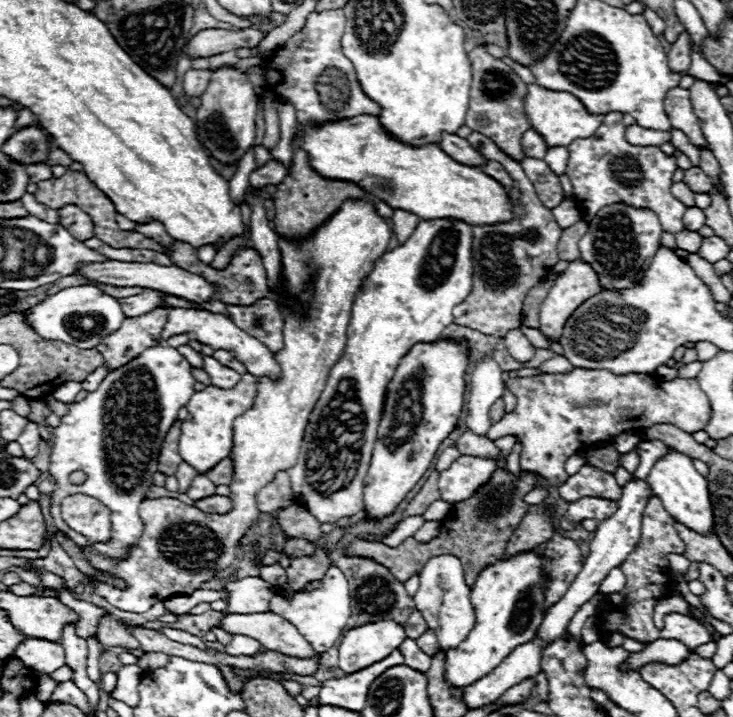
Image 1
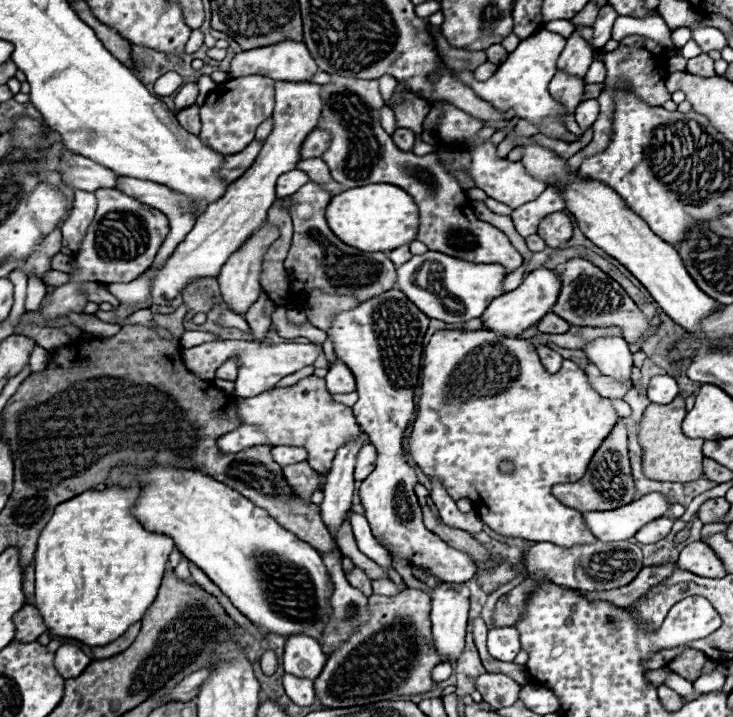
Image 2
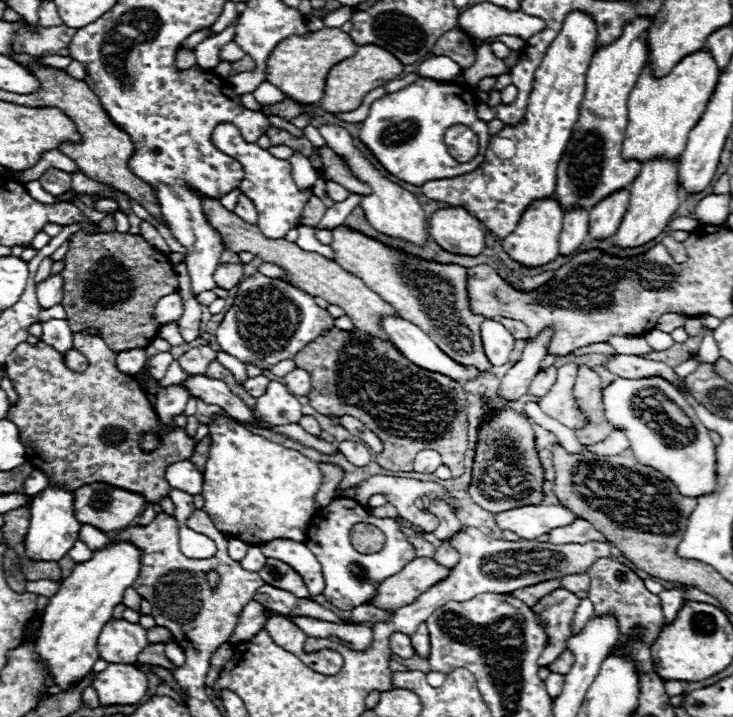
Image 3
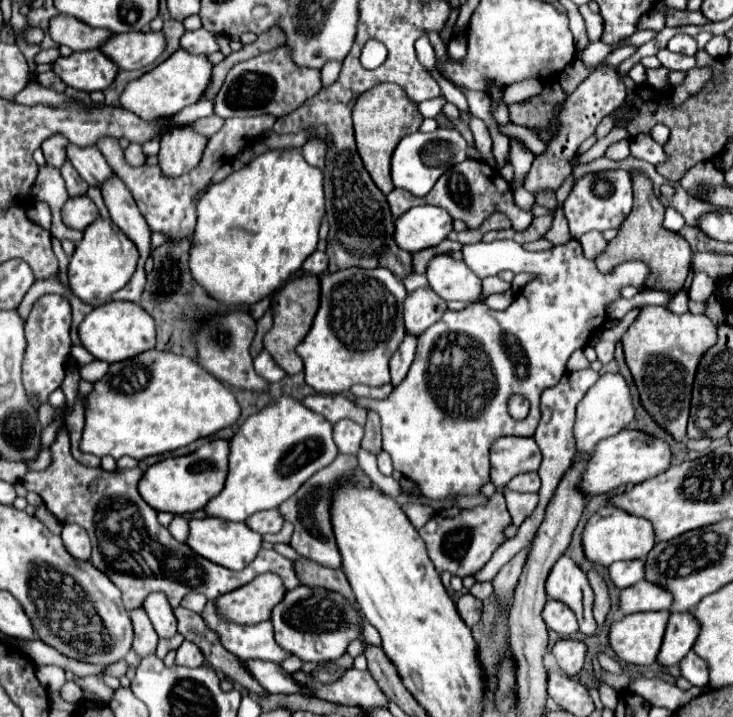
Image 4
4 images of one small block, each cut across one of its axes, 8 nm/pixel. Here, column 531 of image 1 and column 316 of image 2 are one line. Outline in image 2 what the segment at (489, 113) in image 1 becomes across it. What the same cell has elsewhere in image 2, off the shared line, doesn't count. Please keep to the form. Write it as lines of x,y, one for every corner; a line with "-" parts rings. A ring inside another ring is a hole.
330,76
328,84
320,88
322,114
316,124
318,130
328,130
332,140
328,150
320,156
336,182
346,188
364,184
394,184
406,190
418,204
420,232
418,240
430,250
442,252
466,262
478,264
502,264
510,274
522,266
520,252
512,246
510,238
488,222
480,222
468,198
462,194
454,176
450,176
438,162
436,152
428,156
416,156
412,152
400,152
392,136
380,126
380,108
386,106
378,90
378,80

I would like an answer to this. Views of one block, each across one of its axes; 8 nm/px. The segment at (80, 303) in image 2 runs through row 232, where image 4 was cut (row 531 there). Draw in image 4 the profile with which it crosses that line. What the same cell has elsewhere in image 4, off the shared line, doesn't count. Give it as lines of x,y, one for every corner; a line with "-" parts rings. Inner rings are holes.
66,428
60,430
56,442
50,448
54,456
50,468
44,472
26,472
22,486
28,492
36,492
44,500
46,508
62,524
74,522
88,532
92,542
90,562
120,588
122,602
128,612
140,608
146,596
152,592
166,594
172,608
176,608
188,592
200,592
208,600
216,600
218,596
248,584
264,572
276,572
284,580
286,590
292,590
300,584
292,562
274,550
260,550
242,572
228,572
210,560
202,560
202,556
196,556
186,544
172,540
168,530
156,520
156,510
142,500
138,494
138,480
142,478
140,468
106,472
102,468
82,466
70,454
-
98,478
106,480
106,492
92,492
92,484

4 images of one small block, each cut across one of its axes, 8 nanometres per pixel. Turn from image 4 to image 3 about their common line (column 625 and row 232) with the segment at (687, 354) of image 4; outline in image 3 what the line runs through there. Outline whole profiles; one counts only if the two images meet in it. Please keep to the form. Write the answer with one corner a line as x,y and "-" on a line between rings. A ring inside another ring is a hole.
346,226
334,228
330,246
334,248
336,262
342,268
348,268
348,272
360,276
360,280
364,280
364,284
368,284
368,288
372,288
372,292
376,292
386,304
392,304
404,320
414,322
428,336
432,336
436,346
442,352
448,352
452,360
464,366
474,366
480,374
492,370
480,340
480,324
484,316
470,312
466,268
410,258
360,232
352,232

